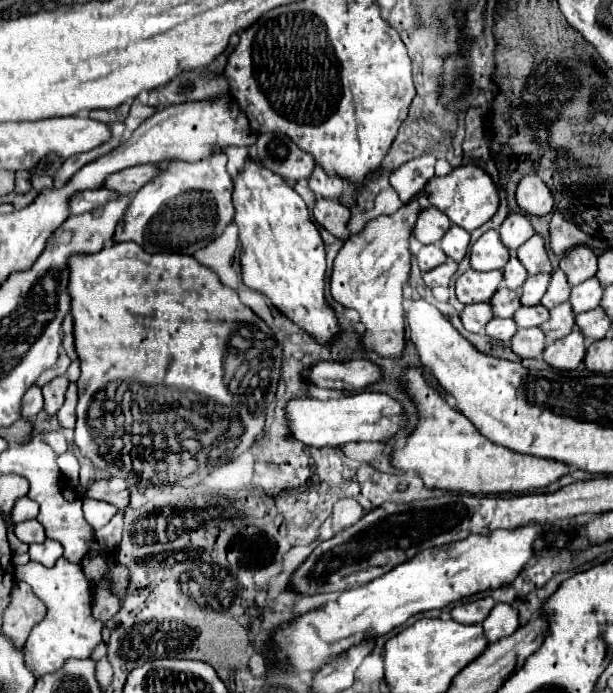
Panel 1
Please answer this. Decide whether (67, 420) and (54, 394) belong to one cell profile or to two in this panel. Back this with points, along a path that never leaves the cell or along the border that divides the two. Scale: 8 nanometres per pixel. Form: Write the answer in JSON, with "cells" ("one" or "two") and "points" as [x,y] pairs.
{"cells":"two","points":[[54,418],[55,415],[58,413],[58,410],[60,410],[60,408],[64,405],[65,395],[71,381]]}

